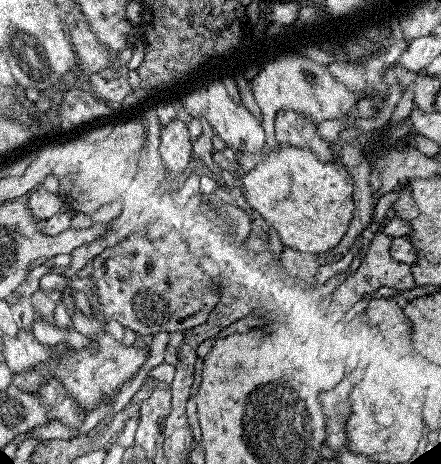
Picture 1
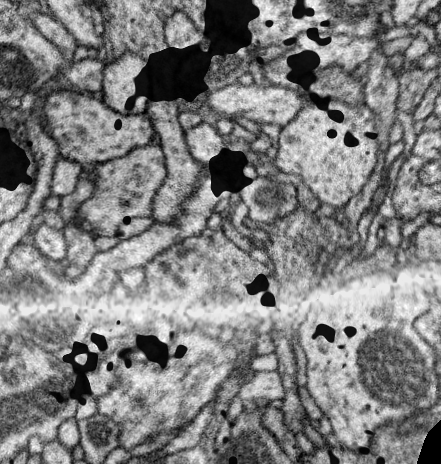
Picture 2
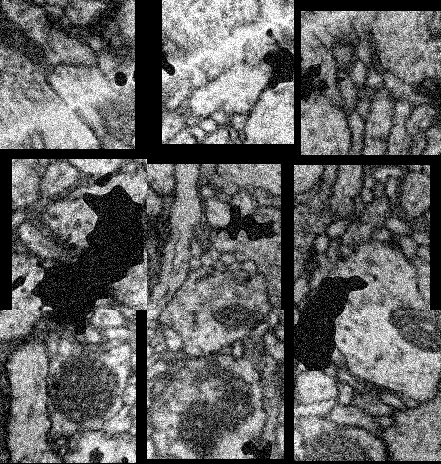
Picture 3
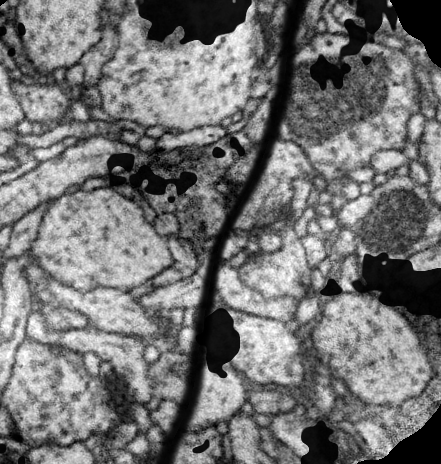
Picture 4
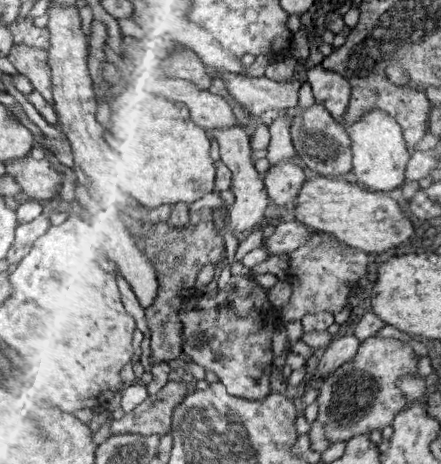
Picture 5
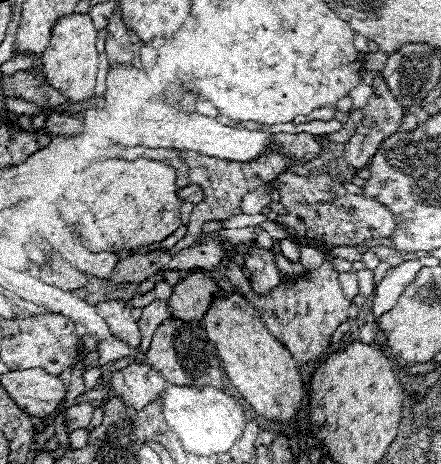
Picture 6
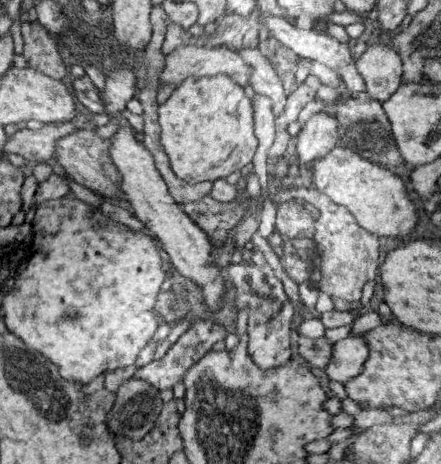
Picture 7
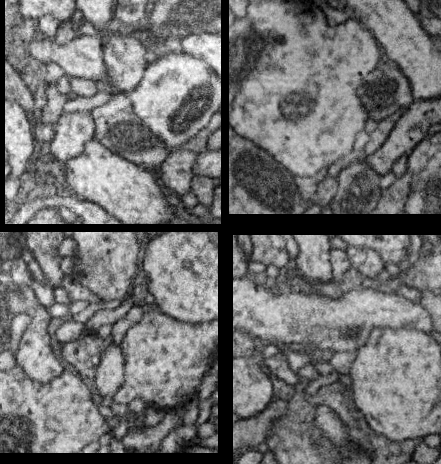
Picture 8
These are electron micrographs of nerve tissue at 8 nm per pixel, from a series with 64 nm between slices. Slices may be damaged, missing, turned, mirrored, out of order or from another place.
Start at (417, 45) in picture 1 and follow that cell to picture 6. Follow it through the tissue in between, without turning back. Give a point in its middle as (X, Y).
(25, 284)

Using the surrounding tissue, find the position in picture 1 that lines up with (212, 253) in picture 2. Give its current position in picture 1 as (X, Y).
(153, 250)

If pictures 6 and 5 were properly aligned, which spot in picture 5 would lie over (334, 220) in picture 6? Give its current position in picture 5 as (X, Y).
(244, 341)

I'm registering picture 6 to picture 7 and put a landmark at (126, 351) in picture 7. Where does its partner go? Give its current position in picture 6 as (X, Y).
(350, 80)

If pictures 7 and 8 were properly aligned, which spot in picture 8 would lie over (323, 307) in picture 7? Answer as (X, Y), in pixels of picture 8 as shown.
(85, 309)

